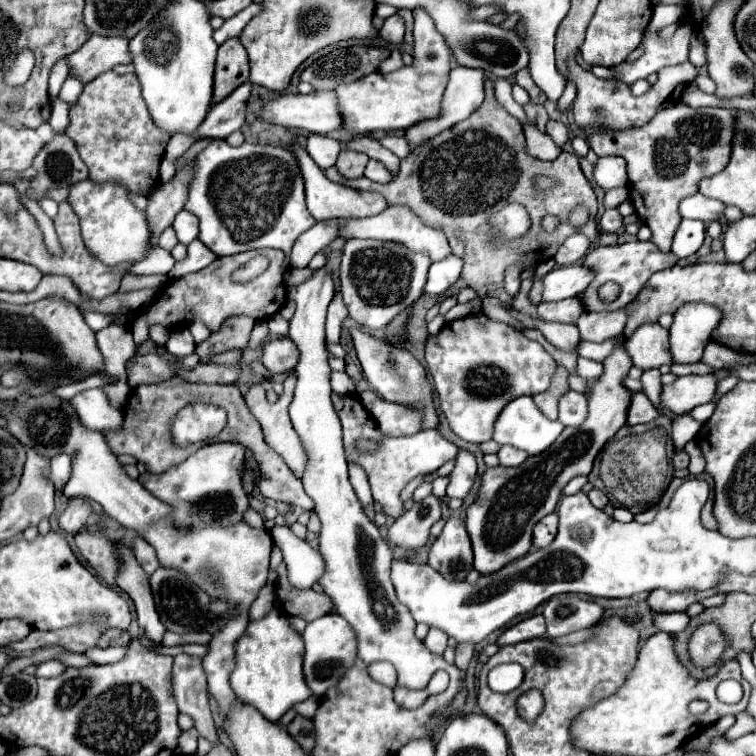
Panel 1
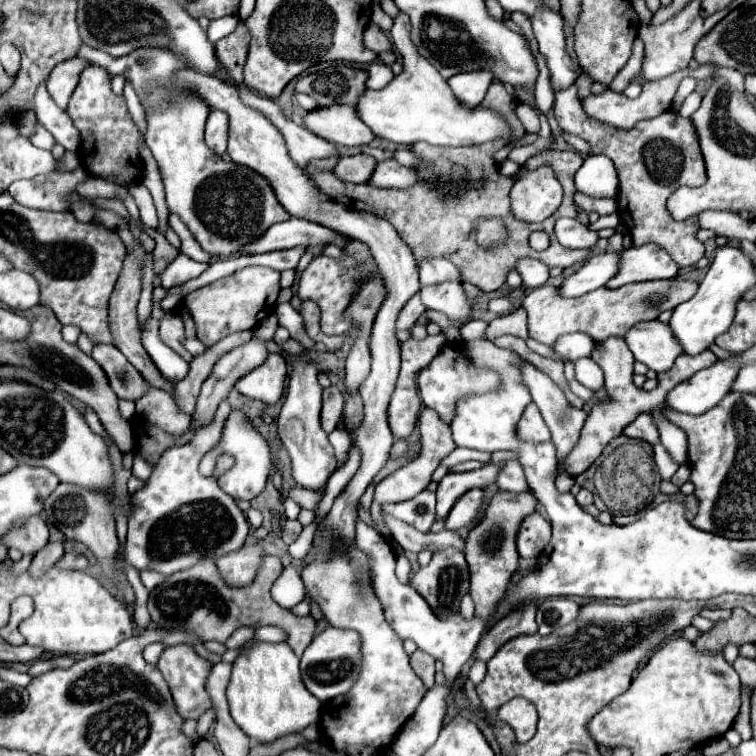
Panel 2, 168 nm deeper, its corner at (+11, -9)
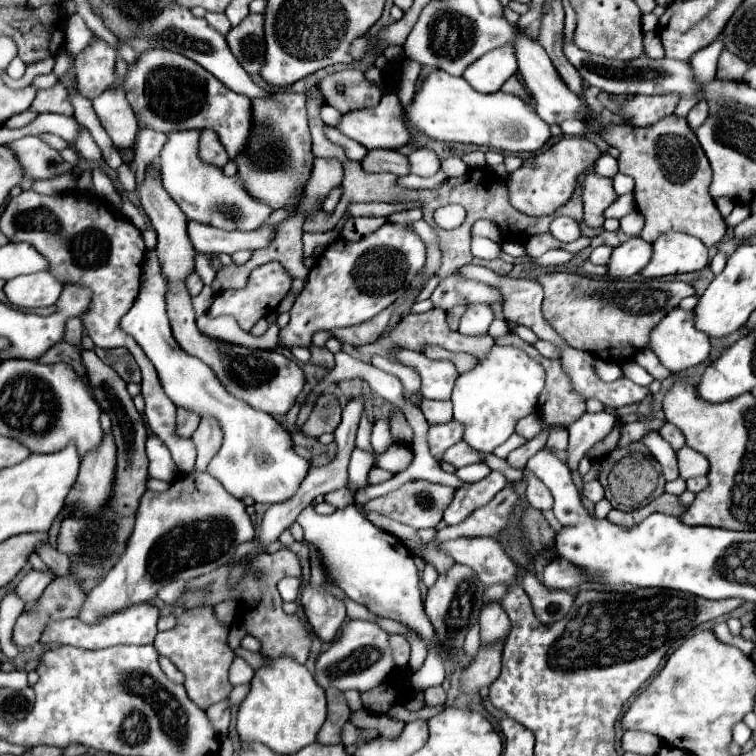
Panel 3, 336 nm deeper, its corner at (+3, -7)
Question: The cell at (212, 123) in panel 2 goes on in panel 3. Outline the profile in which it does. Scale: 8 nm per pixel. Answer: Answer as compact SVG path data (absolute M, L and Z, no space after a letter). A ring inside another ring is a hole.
M204 129L200 133L200 145L198 145L198 155L204 163L208 165L216 165L216 167L224 167L228 163L228 153L222 147L222 143L218 141L216 133L210 129Z

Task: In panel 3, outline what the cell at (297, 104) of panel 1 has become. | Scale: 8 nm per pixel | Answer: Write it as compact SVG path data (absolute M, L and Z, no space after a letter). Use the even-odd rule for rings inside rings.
M384 93L380 105L376 105L372 109L360 109L354 113L346 113L342 117L338 129L344 135L362 143L366 149L400 149L400 147L412 143L412 133L404 121L402 103L396 93Z

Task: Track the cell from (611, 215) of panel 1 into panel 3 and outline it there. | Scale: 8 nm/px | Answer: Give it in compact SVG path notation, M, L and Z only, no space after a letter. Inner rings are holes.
M556 217L550 223L550 233L558 241L576 241L580 237L580 227L572 217Z

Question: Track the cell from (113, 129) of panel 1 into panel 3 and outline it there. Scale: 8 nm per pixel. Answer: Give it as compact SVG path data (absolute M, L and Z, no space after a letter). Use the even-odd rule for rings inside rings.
M94 37L94 41L76 55L74 71L78 79L78 89L84 97L94 99L102 91L114 83L114 63L116 63L116 49Z

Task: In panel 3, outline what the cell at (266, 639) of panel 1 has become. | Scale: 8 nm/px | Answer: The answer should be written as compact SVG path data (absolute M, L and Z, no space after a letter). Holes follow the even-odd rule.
M280 657L272 659L272 665L262 667L254 673L252 679L252 689L248 697L242 701L240 711L238 711L238 735L242 745L252 745L252 743L262 743L270 747L278 755L290 755L300 751L302 747L316 743L316 735L326 719L326 695L320 685L316 685L314 677L304 665L298 665L292 657Z

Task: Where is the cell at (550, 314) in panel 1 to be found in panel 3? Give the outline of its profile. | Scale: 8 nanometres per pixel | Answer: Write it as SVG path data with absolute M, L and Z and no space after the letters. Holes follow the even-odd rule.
M430 309L426 313L420 313L420 315L404 315L402 321L398 323L398 327L392 331L390 335L390 341L394 345L400 345L404 349L412 349L412 351L418 351L422 353L426 345L440 345L448 351L454 351L454 353L470 353L474 357L482 357L484 353L488 353L488 349L492 349L492 337L486 335L486 337L466 337L458 331L452 331L448 327L448 321L446 321L446 311L444 309Z

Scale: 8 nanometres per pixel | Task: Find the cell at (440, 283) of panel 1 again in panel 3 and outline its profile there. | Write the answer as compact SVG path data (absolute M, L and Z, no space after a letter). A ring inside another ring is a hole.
M468 305L466 313L462 315L460 333L462 335L488 335L488 327L494 321L494 313L488 305Z

